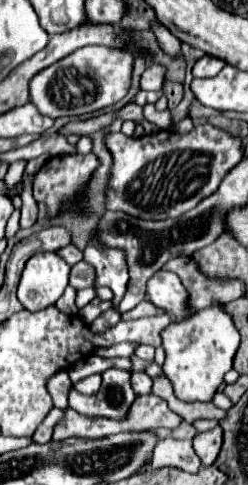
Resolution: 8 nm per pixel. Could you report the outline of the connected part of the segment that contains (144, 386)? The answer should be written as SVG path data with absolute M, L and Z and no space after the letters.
M132 373L130 381L132 381L132 389L136 391L136 395L152 393L152 379L146 373Z

